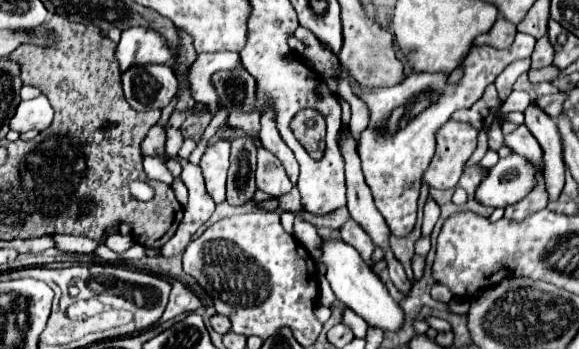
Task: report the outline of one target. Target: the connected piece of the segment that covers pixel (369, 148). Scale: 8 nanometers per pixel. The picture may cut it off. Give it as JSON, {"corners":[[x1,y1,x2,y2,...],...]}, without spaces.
{"corners":[[516,33,516,41,510,49,494,49,488,45,474,47,464,59,464,77,456,85,448,85,444,73,410,73,404,81,392,87,362,87,338,61,338,77,350,83,356,97,360,97,368,111,370,123,360,133,358,153,362,159,362,171,372,191,374,203,383,215,392,233,398,237,410,235,416,225,416,201,420,193,422,175,430,165,436,151,436,133,450,119,456,109,474,105,484,89,504,71,504,67,516,59,530,57,536,39,528,33]]}

